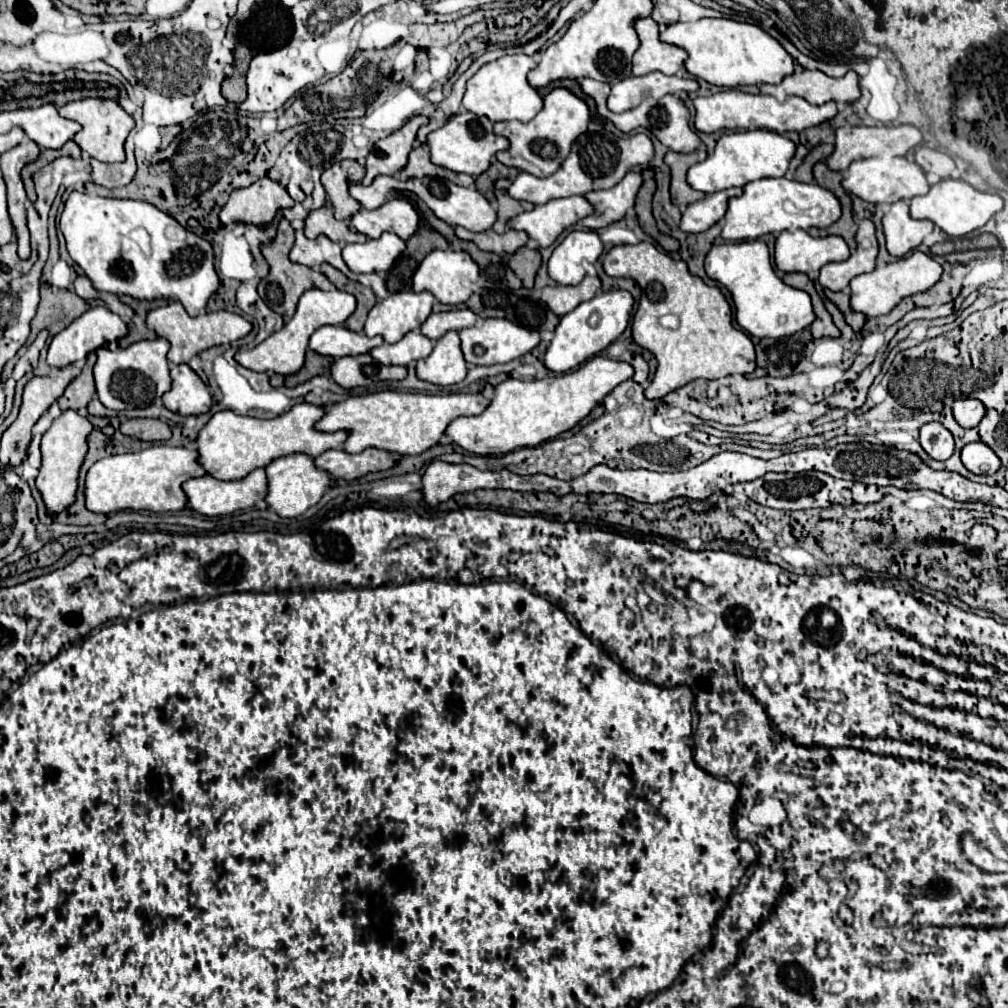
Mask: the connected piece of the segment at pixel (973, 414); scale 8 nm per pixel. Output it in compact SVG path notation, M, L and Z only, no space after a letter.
M958 399L952 405L952 413L958 425L962 425L962 429L972 429L984 417L984 405L976 399Z

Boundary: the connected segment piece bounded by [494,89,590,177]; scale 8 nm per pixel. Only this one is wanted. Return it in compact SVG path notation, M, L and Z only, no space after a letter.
M554 89L544 97L544 109L528 123L520 121L500 121L494 123L494 133L502 135L510 141L510 149L496 155L496 159L506 167L516 167L534 177L552 175L558 165L570 155L572 143L586 133L590 121L588 105L572 95L568 89Z

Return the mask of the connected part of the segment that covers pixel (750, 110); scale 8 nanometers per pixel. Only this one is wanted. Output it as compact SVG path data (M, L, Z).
M738 89L720 91L710 97L696 97L694 107L696 107L694 125L702 133L714 133L720 129L768 129L776 133L786 133L786 131L802 131L808 127L816 127L836 117L834 101L824 105L812 105L802 97L788 97L786 101L778 103L770 95L750 95Z

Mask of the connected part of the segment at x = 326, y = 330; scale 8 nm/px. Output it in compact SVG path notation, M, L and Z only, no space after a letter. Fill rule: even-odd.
M326 325L314 331L310 337L310 349L324 357L348 357L348 355L362 355L372 351L374 347L382 345L382 337L366 337L364 333L354 333L344 325Z

